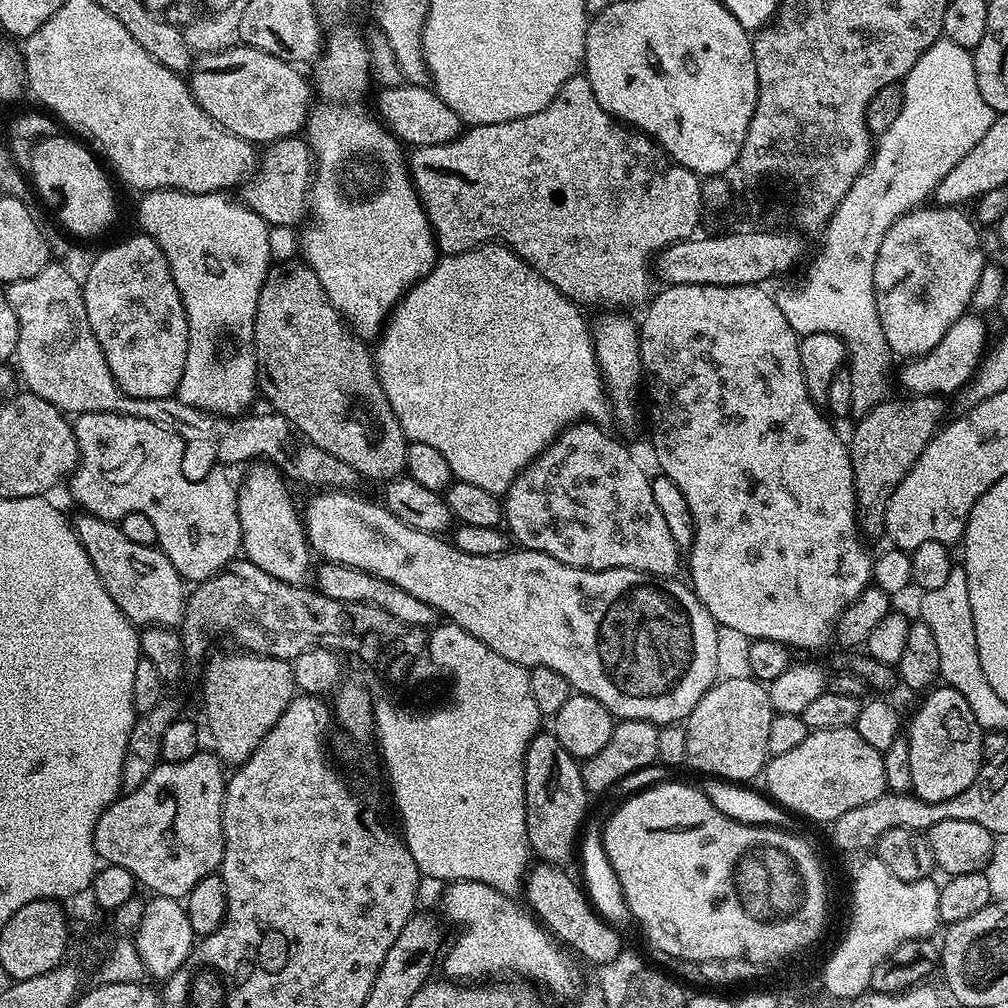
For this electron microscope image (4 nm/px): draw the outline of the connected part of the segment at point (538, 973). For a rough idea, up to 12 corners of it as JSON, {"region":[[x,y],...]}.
{"region":[[454,880],[449,981],[577,995],[569,953],[511,897]]}

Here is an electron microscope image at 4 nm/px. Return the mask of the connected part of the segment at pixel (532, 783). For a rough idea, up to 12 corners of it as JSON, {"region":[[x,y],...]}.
{"region":[[541,730],[524,755],[528,846],[573,855],[589,811],[581,765]]}

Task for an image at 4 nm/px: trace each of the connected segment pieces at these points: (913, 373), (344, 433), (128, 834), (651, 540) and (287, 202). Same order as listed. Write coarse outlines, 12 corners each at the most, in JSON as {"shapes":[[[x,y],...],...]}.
{"shapes":[[[965,314],[932,350],[909,359],[912,396],[947,397],[972,379],[989,347],[985,317]],[[314,270],[269,271],[259,391],[365,479],[409,441]],[[156,765],[98,818],[97,857],[183,901],[219,869],[226,768]],[[568,425],[504,493],[521,549],[672,578],[649,473]],[[300,138],[267,145],[242,203],[270,226],[306,216],[314,157]]]}

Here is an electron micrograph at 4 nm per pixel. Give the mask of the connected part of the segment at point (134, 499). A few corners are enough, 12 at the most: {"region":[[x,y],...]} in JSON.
{"region":[[138,417],[74,420],[77,509],[146,514],[188,582],[241,555],[237,485]]}

